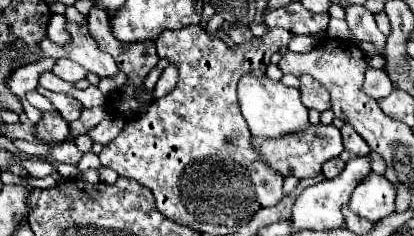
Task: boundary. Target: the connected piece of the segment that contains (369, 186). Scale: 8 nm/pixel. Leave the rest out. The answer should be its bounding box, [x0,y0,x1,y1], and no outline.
[350,173,396,217]

